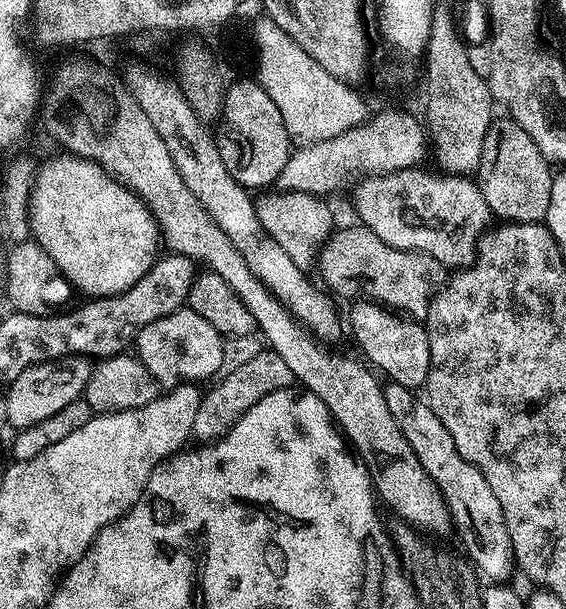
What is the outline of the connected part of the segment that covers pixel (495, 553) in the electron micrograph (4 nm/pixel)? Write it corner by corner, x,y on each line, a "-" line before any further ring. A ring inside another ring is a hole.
392,382
386,383
384,390
391,418
395,418
399,430
403,430
403,438
411,442
415,458
419,458
423,470
432,478
445,499
445,505
449,507
449,519
452,527
457,527
457,532
461,535
460,547
464,555
484,579
486,576
486,581
508,581
515,571
513,547
503,510
499,506
499,498
491,494
487,478
483,478
476,464
467,462
467,458
463,458
463,454
455,450
455,438
447,434
447,426
443,426
439,418
435,418
435,410
431,410
431,406
416,391

